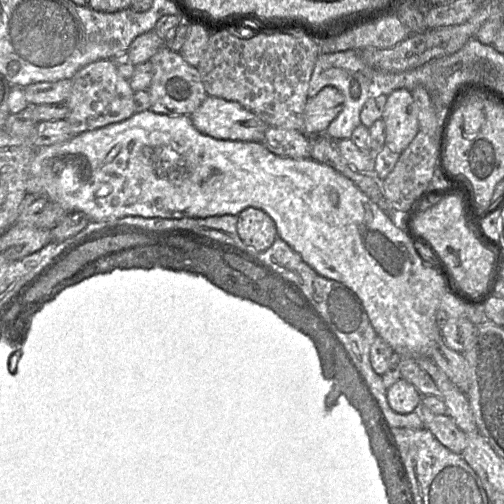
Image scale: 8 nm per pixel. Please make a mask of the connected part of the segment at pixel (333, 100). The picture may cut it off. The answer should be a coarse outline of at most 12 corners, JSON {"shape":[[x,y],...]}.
{"shape":[[332,86],[307,98],[303,132],[324,135],[342,111]]}

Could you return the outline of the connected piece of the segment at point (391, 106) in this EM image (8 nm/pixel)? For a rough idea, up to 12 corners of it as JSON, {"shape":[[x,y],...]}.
{"shape":[[407,89],[387,96],[385,146],[401,154],[419,132]]}

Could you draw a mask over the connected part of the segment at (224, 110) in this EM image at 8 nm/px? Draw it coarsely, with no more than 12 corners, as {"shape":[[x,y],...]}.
{"shape":[[209,95],[190,117],[218,139],[261,142],[271,127],[240,103]]}

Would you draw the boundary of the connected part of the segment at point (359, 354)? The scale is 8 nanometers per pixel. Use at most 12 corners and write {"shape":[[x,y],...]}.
{"shape":[[284,240],[252,257],[297,285],[344,344],[391,428],[424,428],[390,406],[371,364],[378,337],[356,293]]}

